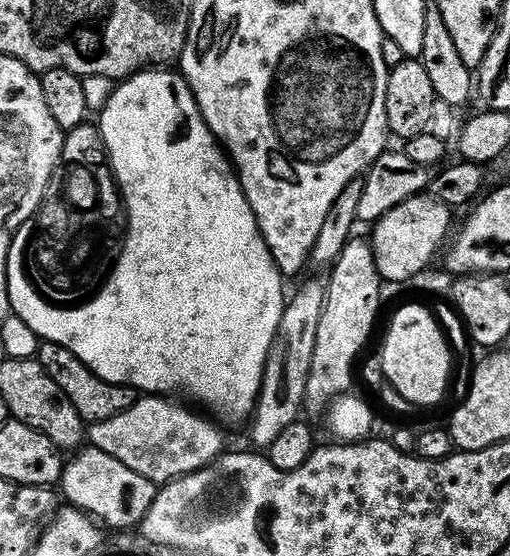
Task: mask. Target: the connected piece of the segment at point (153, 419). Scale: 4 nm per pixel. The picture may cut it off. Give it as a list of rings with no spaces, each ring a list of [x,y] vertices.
[[[146,394],[121,414],[91,421],[86,428],[89,445],[118,458],[124,466],[149,478],[157,486],[204,468],[223,451],[220,426],[207,415],[204,417],[170,400],[173,399]]]

